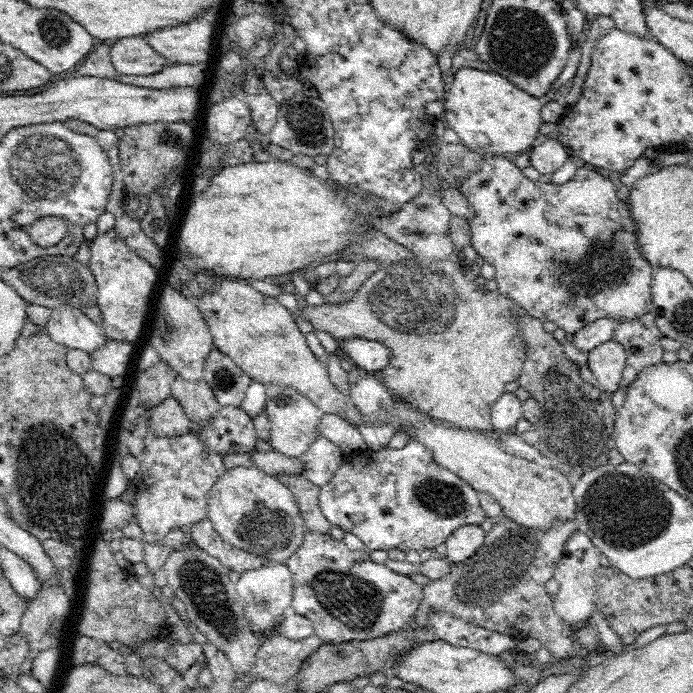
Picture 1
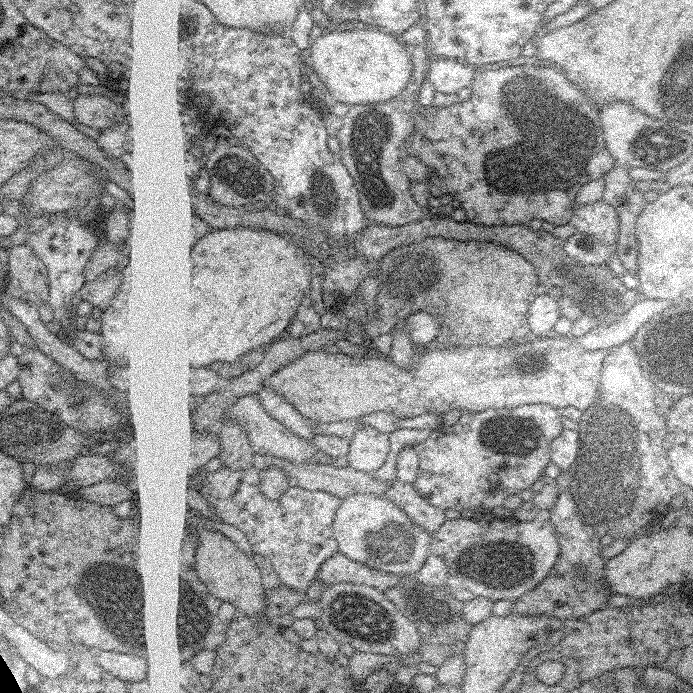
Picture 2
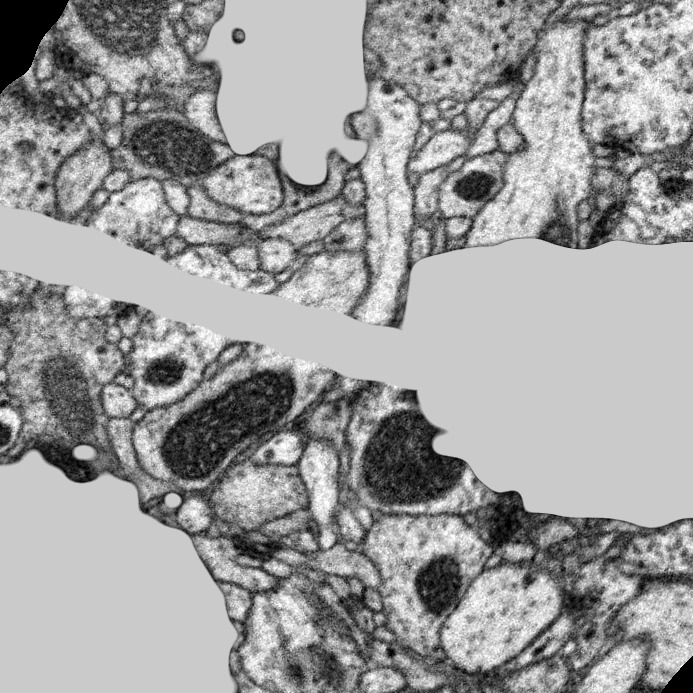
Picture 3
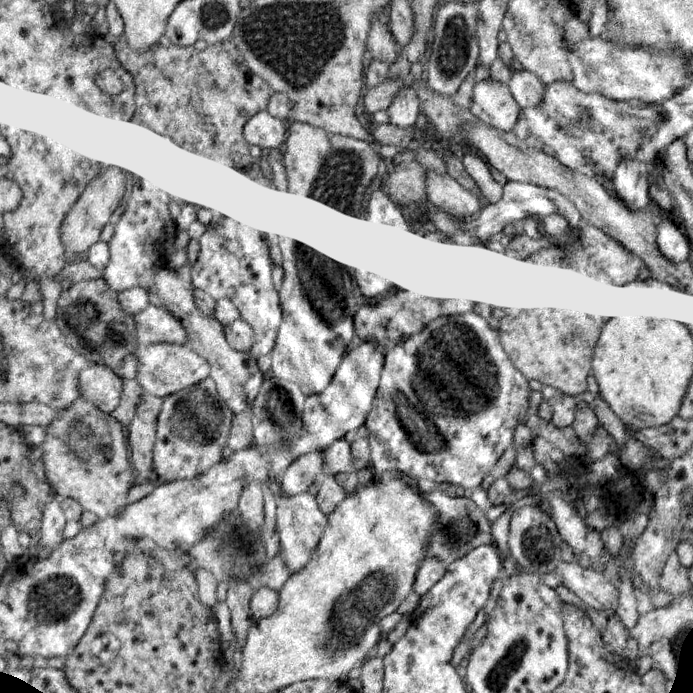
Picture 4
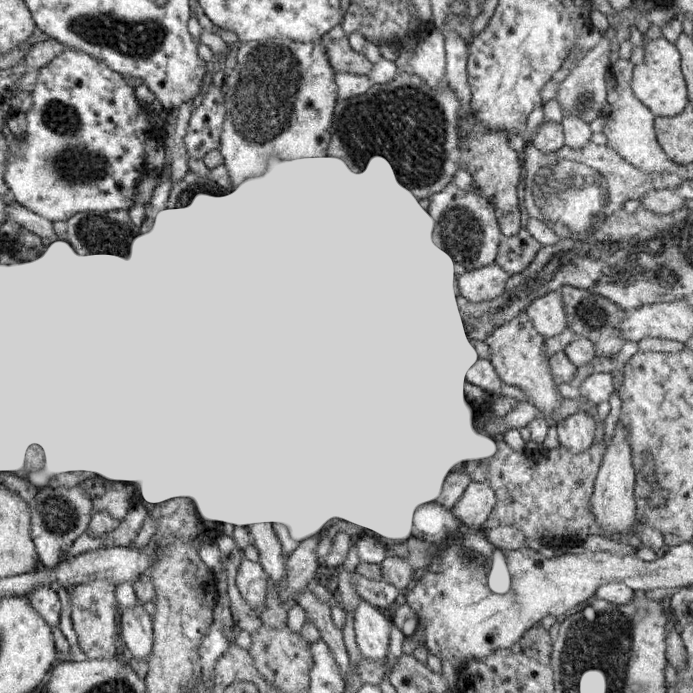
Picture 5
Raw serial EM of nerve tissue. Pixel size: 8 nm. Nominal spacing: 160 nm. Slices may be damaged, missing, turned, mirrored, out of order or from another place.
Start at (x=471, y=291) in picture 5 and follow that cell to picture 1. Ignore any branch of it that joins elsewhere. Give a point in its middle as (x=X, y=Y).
(x=252, y=510)

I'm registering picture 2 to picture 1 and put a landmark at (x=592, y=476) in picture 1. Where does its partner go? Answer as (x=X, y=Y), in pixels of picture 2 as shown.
(x=638, y=334)

